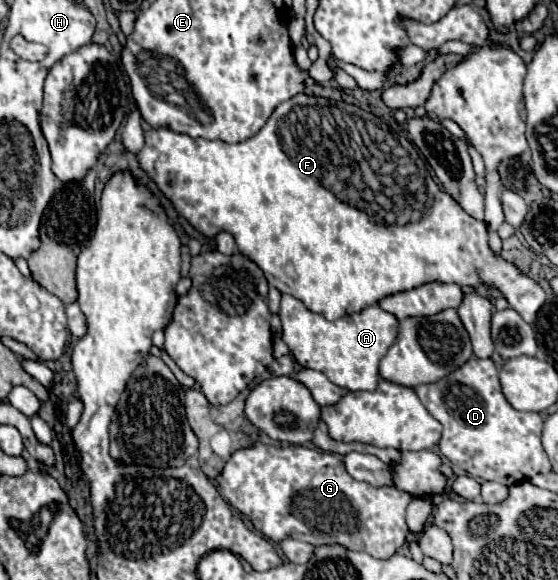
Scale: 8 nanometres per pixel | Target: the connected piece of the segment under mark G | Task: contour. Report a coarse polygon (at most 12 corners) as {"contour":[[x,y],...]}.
{"contour":[[236,450],[220,496],[268,540],[390,558],[414,498],[338,454]]}

